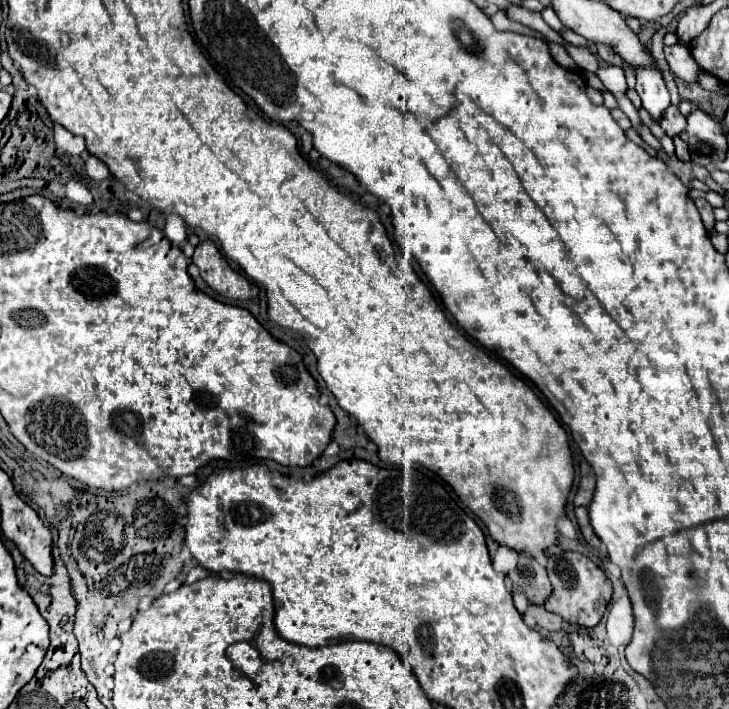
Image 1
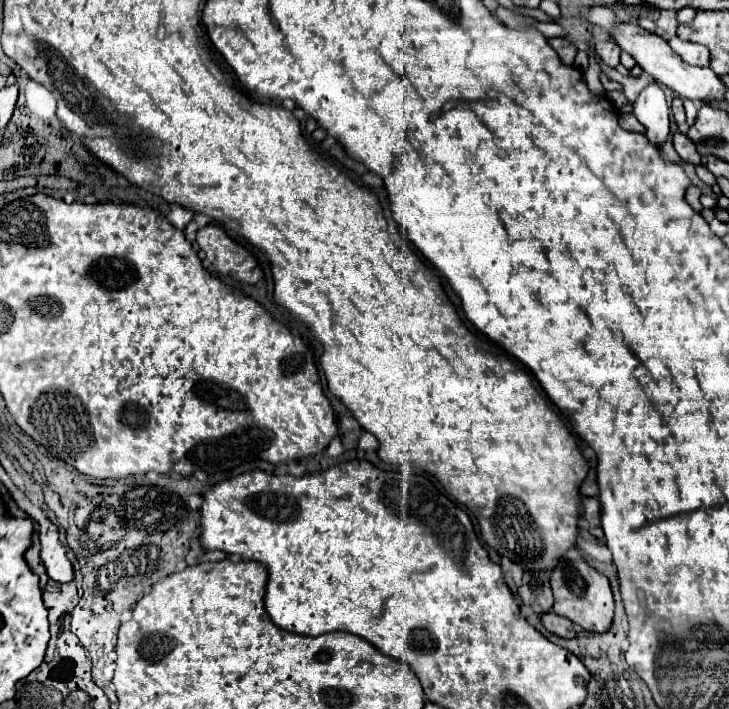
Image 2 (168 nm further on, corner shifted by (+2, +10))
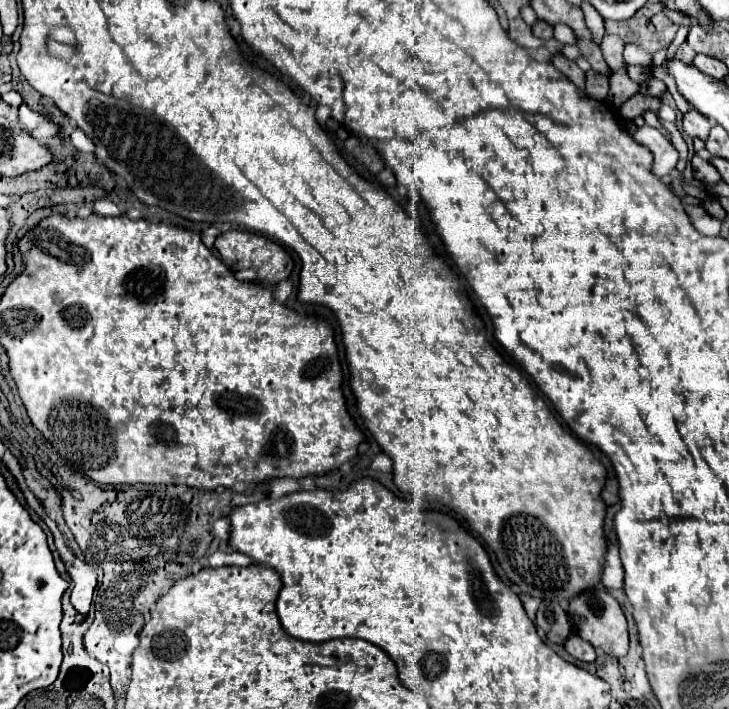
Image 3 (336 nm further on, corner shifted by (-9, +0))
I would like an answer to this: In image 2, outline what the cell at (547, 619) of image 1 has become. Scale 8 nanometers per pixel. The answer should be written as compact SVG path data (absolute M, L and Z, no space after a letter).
M545 612L545 614L541 614L541 622L543 622L543 626L549 630L549 632L553 632L553 634L557 634L557 636L561 636L561 638L573 638L575 636L575 626L573 626L573 622L569 620L569 618L563 618L563 616L557 616L555 612Z

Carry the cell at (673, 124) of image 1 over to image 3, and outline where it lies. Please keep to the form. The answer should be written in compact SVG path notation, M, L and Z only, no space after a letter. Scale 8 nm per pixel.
M690 110L686 116L684 116L684 132L692 138L700 138L700 140L706 140L708 138L708 132L712 128L712 122L708 118L704 118L704 114L700 114L698 110Z

